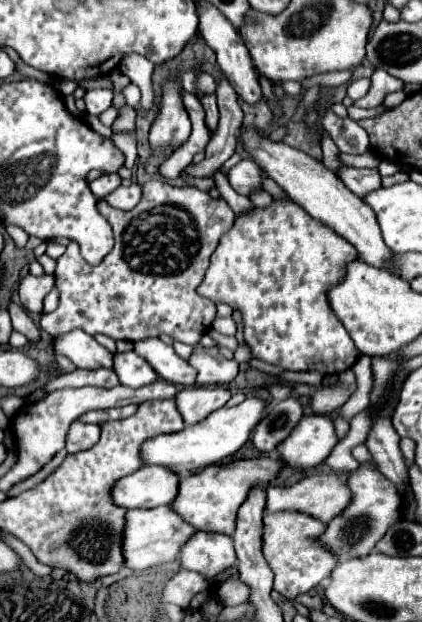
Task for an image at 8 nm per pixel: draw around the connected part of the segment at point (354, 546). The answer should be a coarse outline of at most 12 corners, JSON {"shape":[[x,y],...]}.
{"shape":[[371,463],[321,541],[337,559],[375,553],[401,519],[397,489]]}

